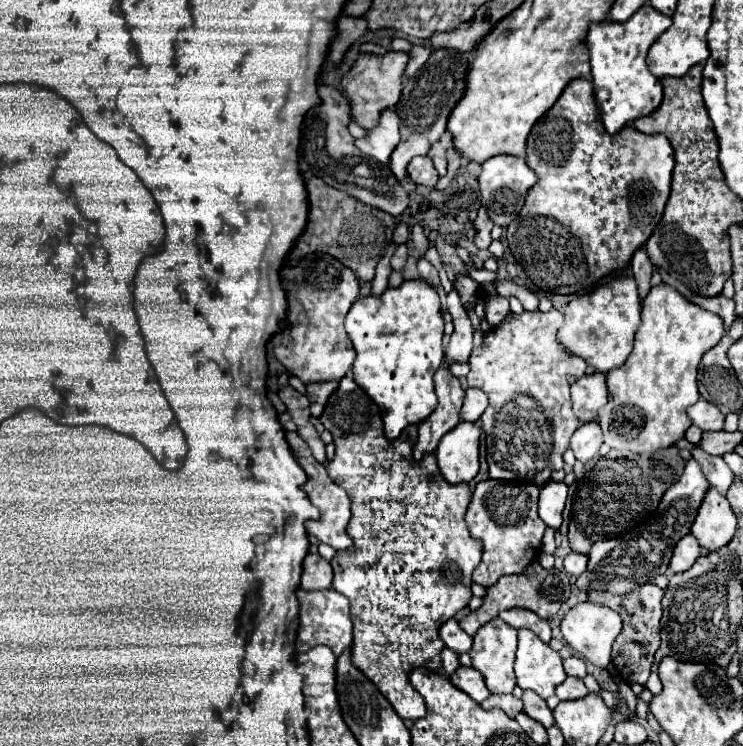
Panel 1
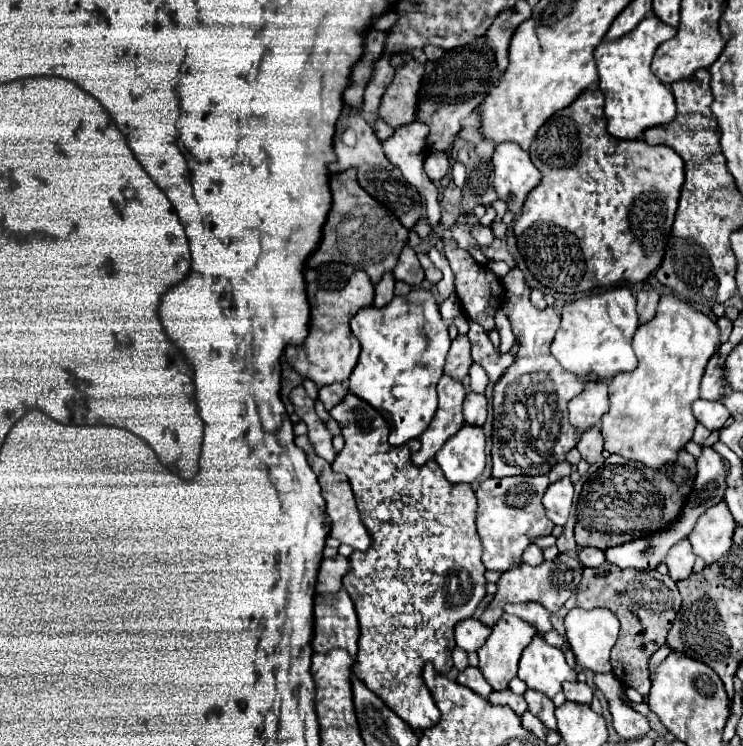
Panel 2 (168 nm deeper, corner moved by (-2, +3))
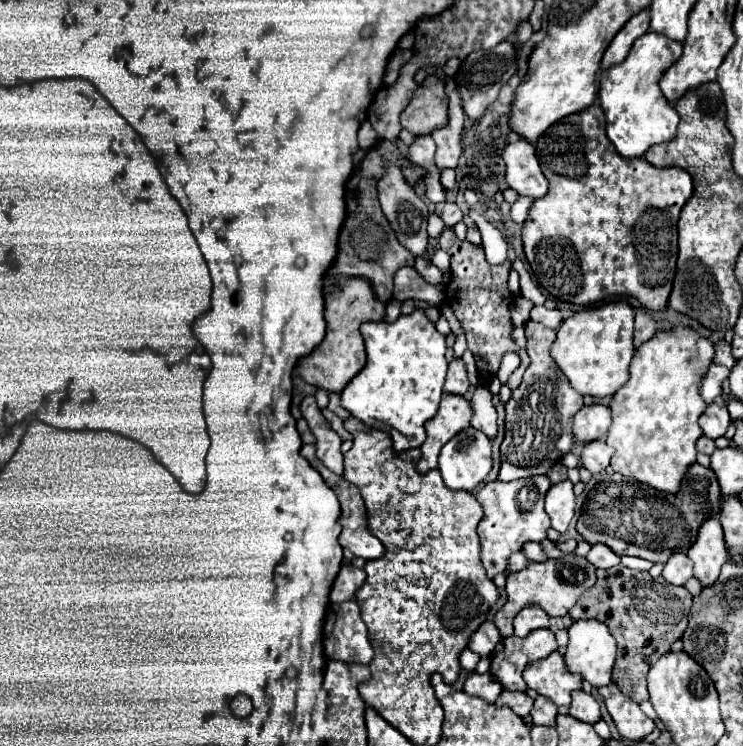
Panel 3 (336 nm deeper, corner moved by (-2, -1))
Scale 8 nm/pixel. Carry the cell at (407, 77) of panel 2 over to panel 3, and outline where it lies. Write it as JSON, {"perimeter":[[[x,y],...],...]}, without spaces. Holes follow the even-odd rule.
{"perimeter":[[[428,76],[416,90],[412,102],[402,112],[402,128],[416,136],[432,134],[432,130],[448,124],[448,98],[444,84],[436,76]]]}

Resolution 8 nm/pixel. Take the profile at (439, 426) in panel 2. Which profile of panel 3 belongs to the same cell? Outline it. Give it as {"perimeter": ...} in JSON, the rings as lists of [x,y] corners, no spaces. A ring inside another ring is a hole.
{"perimeter":[[[442,394],[440,410],[436,412],[434,418],[426,422],[426,440],[420,448],[422,458],[416,464],[416,470],[420,474],[426,474],[428,470],[438,468],[440,448],[458,432],[466,430],[470,426],[470,418],[472,418],[472,408],[464,396]]]}

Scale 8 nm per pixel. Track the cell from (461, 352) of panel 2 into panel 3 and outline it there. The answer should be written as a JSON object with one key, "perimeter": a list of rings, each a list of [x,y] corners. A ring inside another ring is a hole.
{"perimeter":[[[452,360],[448,366],[448,374],[446,374],[446,384],[444,384],[444,392],[450,394],[466,394],[470,388],[468,378],[466,378],[466,368],[462,360]]]}

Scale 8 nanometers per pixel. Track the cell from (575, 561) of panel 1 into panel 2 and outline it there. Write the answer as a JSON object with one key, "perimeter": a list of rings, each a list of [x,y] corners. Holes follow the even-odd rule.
{"perimeter":[[[582,548],[578,554],[582,566],[600,566],[604,562],[604,552],[598,548]]]}

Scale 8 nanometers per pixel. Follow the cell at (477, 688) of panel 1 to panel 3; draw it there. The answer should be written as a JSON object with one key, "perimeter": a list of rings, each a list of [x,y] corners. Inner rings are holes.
{"perimeter":[[[472,672],[464,682],[464,692],[494,702],[502,694],[502,686],[498,686],[498,678],[494,678],[492,674]]]}

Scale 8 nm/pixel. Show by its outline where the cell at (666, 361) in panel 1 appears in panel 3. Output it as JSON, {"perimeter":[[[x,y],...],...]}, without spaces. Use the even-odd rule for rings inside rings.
{"perimeter":[[[676,326],[672,332],[658,332],[648,342],[644,342],[630,364],[630,380],[612,396],[612,426],[608,430],[606,444],[616,450],[612,456],[612,470],[630,476],[642,484],[648,484],[662,492],[678,492],[680,482],[690,464],[696,462],[696,440],[702,436],[698,418],[706,410],[706,402],[700,396],[700,382],[706,368],[712,364],[714,346],[712,342],[700,338],[694,330]]]}

